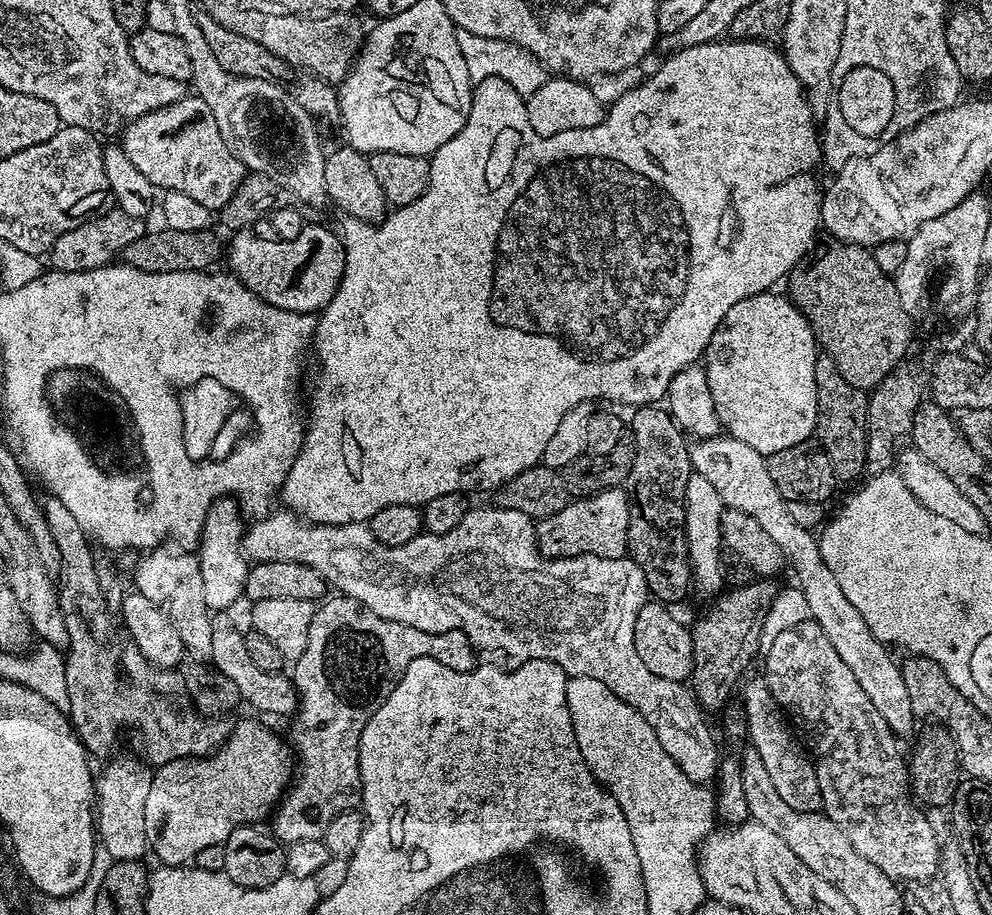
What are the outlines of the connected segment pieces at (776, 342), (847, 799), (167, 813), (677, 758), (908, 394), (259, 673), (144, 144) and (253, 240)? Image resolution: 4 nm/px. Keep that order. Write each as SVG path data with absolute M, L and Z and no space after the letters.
M772 290L760 292L734 305L716 327L702 357L710 394L714 394L714 410L723 431L738 438L738 442L746 442L746 446L754 446L754 450L766 458L778 450L811 441L816 431L816 336L807 318L794 307L787 295L776 294Z
M811 618L803 620L801 624L795 624L786 630L782 630L782 634L778 634L778 638L774 638L774 642L767 645L765 652L768 653L764 656L764 673L762 673L764 683L768 685L770 694L774 694L774 698L779 702L781 709L790 717L791 723L797 729L800 727L808 735L809 745L807 744L807 747L810 749L811 759L816 765L818 790L822 794L822 802L824 803L822 811L824 815L829 816L840 827L842 834L846 834L846 838L850 838L850 846L854 846L854 850L858 850L858 854L862 854L862 858L866 858L866 862L878 866L878 870L885 872L891 880L895 882L928 880L931 876L933 879L937 875L940 861L938 839L936 840L936 832L932 829L927 814L918 805L912 804L912 796L908 793L908 788L910 789L910 768L905 758L903 760L900 757L900 748L896 745L898 743L897 737L890 730L886 718L882 718L882 714L878 714L878 710L874 710L870 698L866 698L866 690L862 690L862 686L858 684L858 678L854 678L850 666L846 666L846 662L842 662L842 658L838 658L838 650L834 650L830 638L826 638L826 634L822 634L822 626L818 626L815 620Z
M240 720L236 729L233 732L231 729L224 743L211 754L203 758L177 758L159 765L152 772L145 812L147 843L151 851L156 851L159 863L164 866L187 865L195 861L198 850L223 844L230 838L230 834L234 834L236 828L267 821L273 815L294 776L294 756L286 740L285 744L283 738L278 733L271 732L262 721Z
M489 506L489 508L473 507L464 515L462 522L458 522L458 526L454 526L454 530L450 530L446 534L438 534L437 536L421 534L415 536L410 542L406 542L406 546L398 546L397 548L382 546L382 542L378 542L374 538L374 534L369 530L367 523L313 524L309 526L307 523L297 519L291 511L283 511L276 512L273 516L268 516L265 520L258 521L253 528L251 525L245 531L242 547L249 561L257 564L262 562L302 562L306 566L318 570L318 574L325 581L331 582L333 580L334 583L340 584L339 591L341 593L351 596L353 600L360 601L365 608L372 604L372 600L368 600L368 596L384 596L384 592L388 592L388 572L392 572L392 568L404 568L404 572L412 572L412 576L420 576L420 580L432 580L432 584L436 584L436 592L440 592L440 596L444 596L444 600L448 600L448 604L452 604L452 608L456 608L456 613L459 613L461 619L461 628L468 633L469 640L472 641L477 649L496 648L499 644L513 644L511 647L517 653L534 660L554 662L570 678L574 676L598 678L598 682L602 682L602 686L606 686L619 700L626 702L633 710L640 712L642 718L646 718L646 722L654 730L658 742L662 742L662 750L666 750L666 754L670 758L674 758L674 762L678 762L678 766L682 770L682 774L686 774L686 778L690 778L695 784L701 786L708 786L713 783L711 780L715 778L716 771L720 768L720 748L716 745L716 740L712 737L712 732L708 729L707 722L704 721L706 719L705 713L700 705L696 703L695 696L681 681L671 680L670 678L658 678L658 674L646 670L642 658L638 658L638 650L634 650L634 624L638 622L638 612L644 608L645 604L649 603L650 593L642 570L627 555L622 555L618 558L602 558L594 554L582 554L581 556L560 554L555 558L549 558L540 551L538 528L532 517L522 514L518 510L497 508L495 506Z
M897 365L895 370L891 371L868 396L865 469L871 475L887 472L893 467L896 460L896 449L894 450L896 441L903 435L905 437L911 433L914 414L920 408L926 396L925 387L923 390L917 376L906 365Z
M220 614L212 621L212 638L210 640L211 665L219 670L222 674L226 674L226 678L230 678L230 682L234 682L234 686L238 686L238 694L241 701L245 705L253 704L260 712L269 712L272 716L288 716L291 717L298 708L298 693L295 683L291 679L288 680L284 674L280 672L267 672L260 669L252 659L250 653L246 651L246 642L244 641L244 632L241 629L236 629L230 621L227 620L227 615Z
M186 94L170 106L138 117L127 127L122 141L126 158L150 178L157 190L190 194L190 198L202 202L202 206L214 214L234 198L246 169L222 138L222 130L218 130L210 106L206 106L200 96Z
M308 224L293 240L279 240L276 236L263 236L252 228L241 228L235 233L232 245L226 248L226 264L230 267L231 275L241 280L249 290L260 300L270 306L278 306L291 312L306 312L316 314L323 310L340 289L344 277L344 242L328 228L320 224Z

